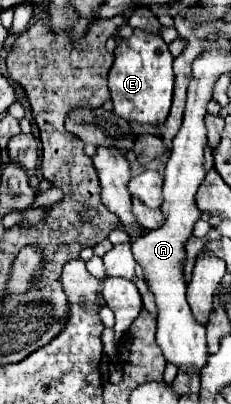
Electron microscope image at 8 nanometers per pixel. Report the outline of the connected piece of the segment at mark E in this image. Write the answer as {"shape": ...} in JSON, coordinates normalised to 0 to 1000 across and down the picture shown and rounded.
{"shape":[[[589,69],[563,94],[511,104],[494,144],[502,149],[468,183],[468,218],[485,233],[494,277],[563,302],[675,307],[675,312],[710,307],[745,257],[753,178],[745,178],[745,134],[701,89]]]}

